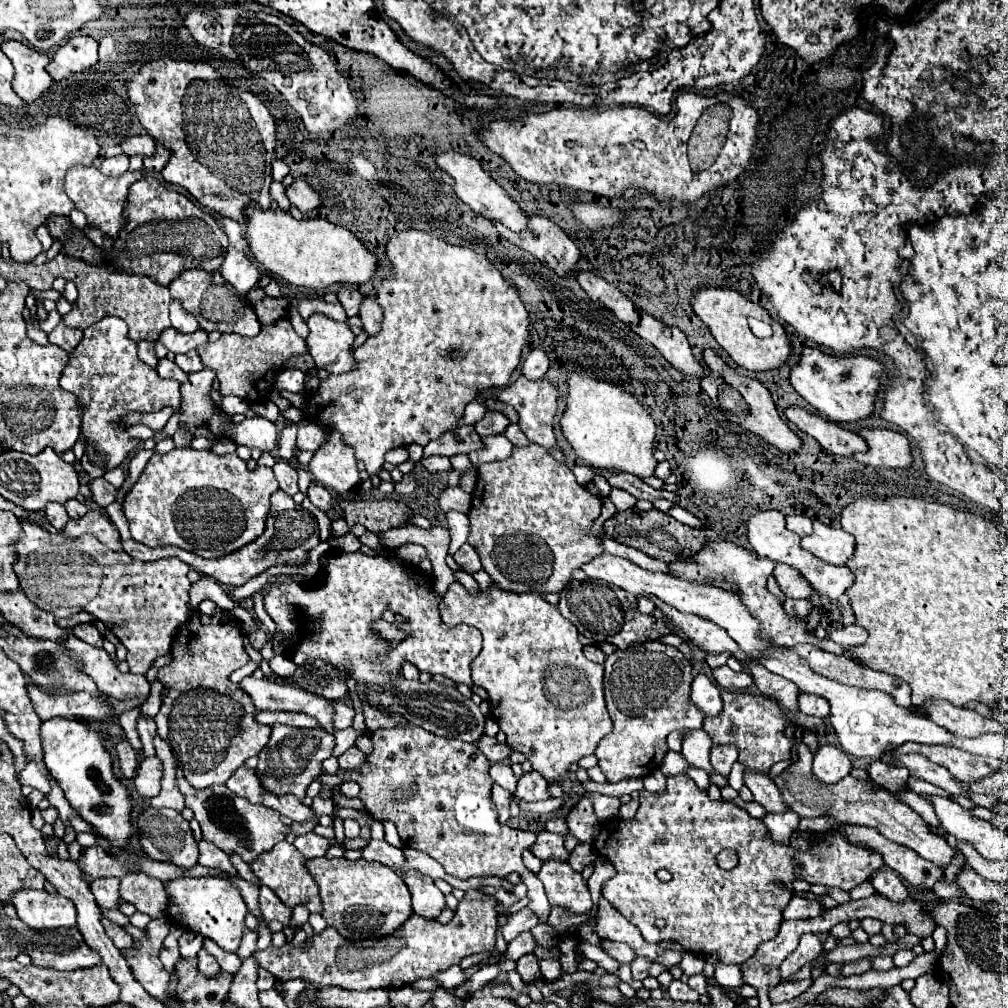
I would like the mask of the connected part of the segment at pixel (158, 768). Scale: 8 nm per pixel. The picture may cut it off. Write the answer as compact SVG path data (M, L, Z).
M157 756L145 758L137 768L137 776L133 778L137 792L145 798L159 794L161 780L163 780L163 764Z

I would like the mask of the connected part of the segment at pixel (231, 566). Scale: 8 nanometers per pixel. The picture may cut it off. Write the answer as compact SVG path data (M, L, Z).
M277 490L271 496L271 512L267 516L265 532L261 534L261 538L257 538L257 540L245 544L245 548L239 548L237 552L233 552L229 556L223 556L223 558L217 558L217 560L205 560L201 556L193 554L193 552L181 550L181 548L175 548L173 556L183 560L185 564L195 568L197 572L215 578L219 584L235 588L235 586L243 586L253 576L259 576L261 572L265 572L271 566L279 566L279 564L305 564L307 558L309 558L309 552L319 542L321 542L321 538L319 538L319 528L317 528L315 516L309 514L303 506L297 506L291 496L287 496L281 490Z

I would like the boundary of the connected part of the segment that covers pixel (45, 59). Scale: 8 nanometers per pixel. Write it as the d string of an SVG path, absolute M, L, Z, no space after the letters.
M3 42L1 50L11 58L15 66L15 92L27 104L35 102L53 84L53 78L47 72L47 64L51 58L21 42Z

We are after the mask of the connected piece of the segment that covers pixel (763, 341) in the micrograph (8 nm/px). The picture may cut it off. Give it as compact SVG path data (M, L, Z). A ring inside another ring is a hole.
M701 288L693 296L691 306L693 306L695 314L709 326L709 330L711 330L713 338L719 342L719 346L735 360L735 364L747 368L749 372L775 370L775 368L781 368L791 358L791 342L785 334L785 328L779 322L775 322L765 308L761 308L759 304L753 304L751 300L747 300L739 292L723 290L723 288ZM749 316L755 316L755 318L769 322L773 326L773 336L771 338L757 338L747 324Z

